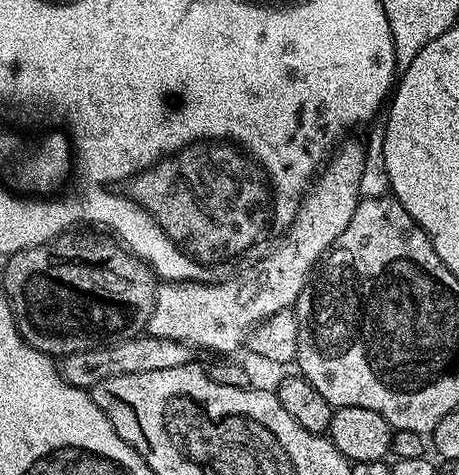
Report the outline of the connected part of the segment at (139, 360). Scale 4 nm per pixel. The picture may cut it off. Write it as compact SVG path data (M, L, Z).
M144 333L137 337L121 338L106 347L95 347L82 353L63 356L58 363L58 374L71 387L91 389L106 381L106 377L122 377L126 373L154 373L154 369L181 367L193 362L192 355L193 348L187 344L172 342L169 339L155 339L152 335Z

